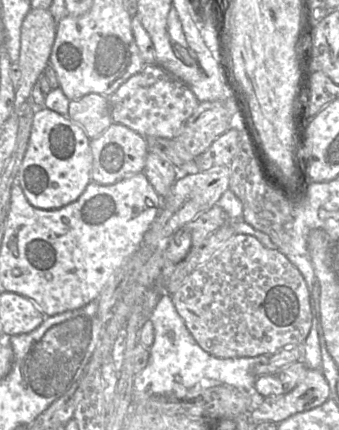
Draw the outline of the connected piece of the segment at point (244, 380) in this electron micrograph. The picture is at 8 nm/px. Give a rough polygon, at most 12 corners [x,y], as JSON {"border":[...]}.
{"border":[[169,293],[134,392],[223,384],[251,389],[271,356],[218,358],[198,345]]}

